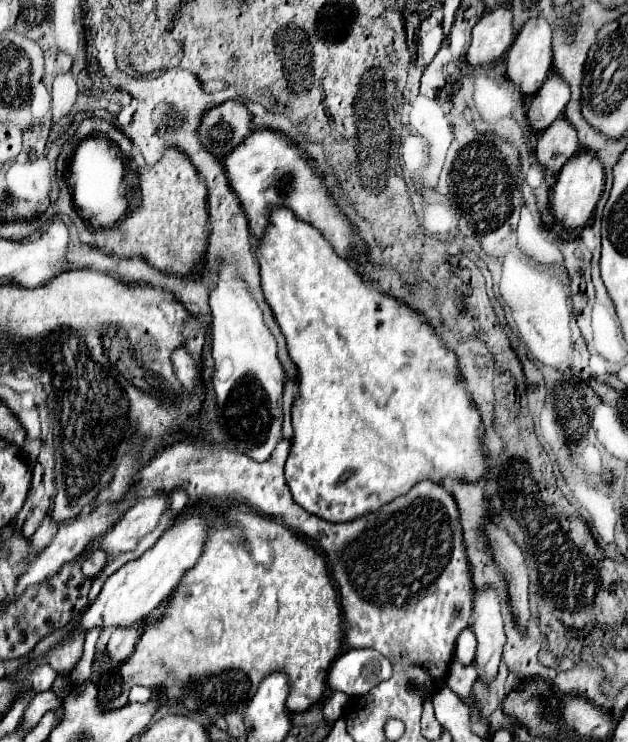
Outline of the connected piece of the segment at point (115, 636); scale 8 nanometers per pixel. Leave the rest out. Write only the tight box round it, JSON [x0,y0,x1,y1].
[107,626,139,662]

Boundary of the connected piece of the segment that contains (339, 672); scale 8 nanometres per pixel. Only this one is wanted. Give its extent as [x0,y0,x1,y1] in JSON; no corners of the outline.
[327,648,393,696]

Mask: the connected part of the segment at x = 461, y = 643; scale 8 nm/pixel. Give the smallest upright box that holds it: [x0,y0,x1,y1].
[453,628,477,665]

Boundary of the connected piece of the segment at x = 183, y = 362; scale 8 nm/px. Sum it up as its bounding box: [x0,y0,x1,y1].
[173,346,197,392]

